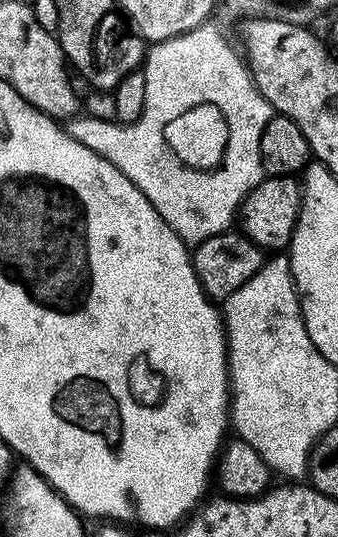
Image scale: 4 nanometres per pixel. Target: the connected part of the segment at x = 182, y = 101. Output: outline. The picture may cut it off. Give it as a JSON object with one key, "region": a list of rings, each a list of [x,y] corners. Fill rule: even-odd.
{"region":[[[203,23],[196,26],[192,31],[176,35],[167,41],[160,41],[151,44],[146,50],[144,58],[144,72],[146,75],[146,86],[144,87],[144,111],[139,115],[137,121],[129,123],[119,123],[117,120],[105,121],[104,119],[94,118],[89,115],[79,115],[69,122],[68,131],[84,147],[96,151],[108,163],[112,163],[119,171],[134,184],[156,207],[156,211],[176,231],[176,235],[185,241],[187,246],[193,247],[199,245],[204,239],[212,239],[216,235],[227,232],[235,224],[238,211],[242,208],[242,201],[252,190],[262,181],[264,176],[262,172],[262,160],[260,159],[260,135],[264,135],[264,127],[272,115],[270,104],[260,95],[260,91],[254,85],[254,80],[250,77],[250,71],[246,67],[243,54],[211,23]]]}

